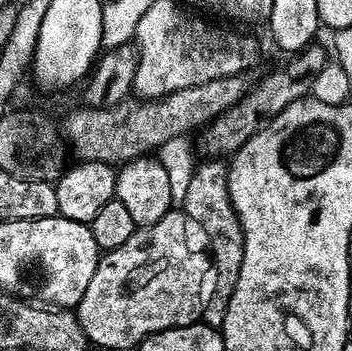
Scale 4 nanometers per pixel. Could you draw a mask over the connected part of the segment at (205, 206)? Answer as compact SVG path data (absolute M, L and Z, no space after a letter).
M206 158L201 162L194 166L191 173L183 209L187 217L193 218L203 228L203 233L209 242L207 250L210 257L213 258L215 285L211 293L211 301L207 301L205 306L203 322L209 327L220 329L229 308L231 293L235 289L235 281L239 281L239 265L243 265L245 234L239 225L239 217L231 205L228 166L221 159Z

